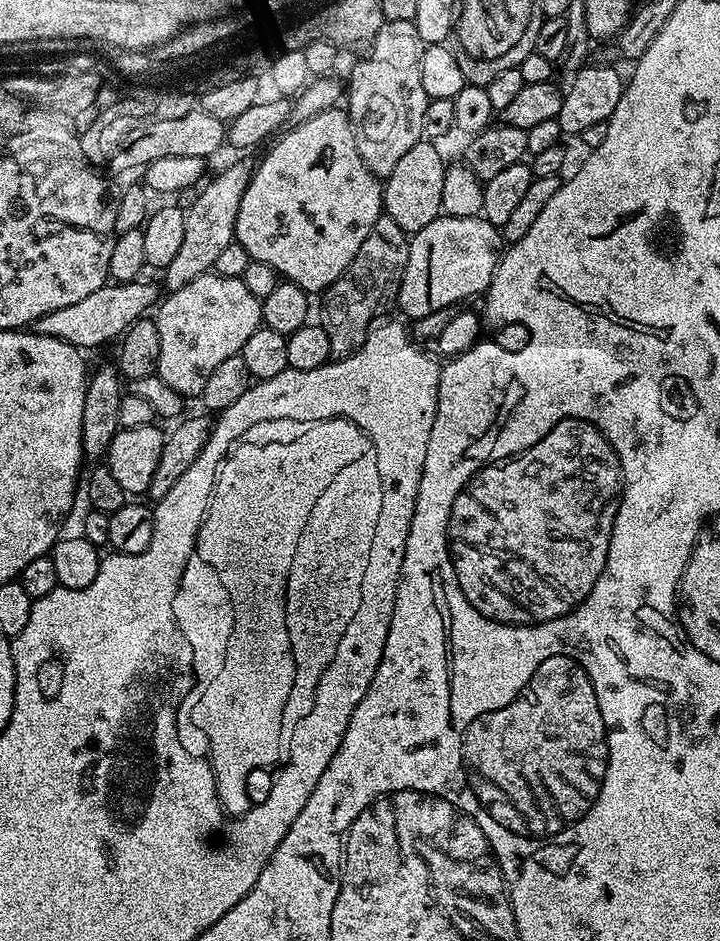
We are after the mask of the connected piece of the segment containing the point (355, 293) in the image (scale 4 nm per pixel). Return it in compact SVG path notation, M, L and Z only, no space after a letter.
M381 214L350 266L324 290L316 320L326 332L331 359L341 360L356 353L378 316L397 303L410 244L409 235L392 218Z

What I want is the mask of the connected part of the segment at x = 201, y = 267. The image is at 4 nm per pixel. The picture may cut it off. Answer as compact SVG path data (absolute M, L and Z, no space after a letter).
M236 160L229 168L222 169L212 181L209 179L195 193L197 196L193 198L192 205L187 205L184 213L186 231L182 238L182 246L162 272L165 289L175 290L186 286L186 282L194 282L194 278L207 276L215 269L220 252L226 250L226 246L233 244L236 239L238 206L242 202L242 194L246 194L246 186L253 171L253 161Z

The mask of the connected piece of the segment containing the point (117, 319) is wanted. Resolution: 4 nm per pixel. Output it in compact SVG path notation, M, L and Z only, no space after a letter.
M137 278L127 282L106 283L98 290L94 290L94 294L74 302L74 306L62 306L62 310L50 310L50 314L38 318L34 331L39 336L65 340L67 344L73 344L81 350L100 348L103 344L110 343L112 339L115 341L123 337L124 331L134 321L141 319L147 313L144 311L148 307L151 309L161 299L162 292L159 287L156 289L154 285L143 284L142 281L143 279Z

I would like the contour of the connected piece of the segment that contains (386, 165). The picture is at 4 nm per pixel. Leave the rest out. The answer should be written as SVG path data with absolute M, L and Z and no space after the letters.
M390 20L383 24L378 34L372 37L368 52L352 68L352 77L346 84L346 111L352 121L352 133L356 136L358 154L369 171L377 178L387 178L390 170L398 166L398 161L424 136L424 119L428 95L422 90L420 63L425 50L424 40L418 34L415 23L411 20Z

